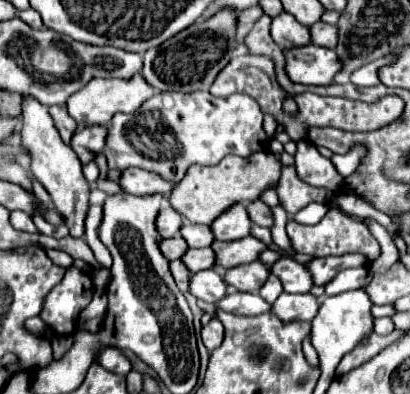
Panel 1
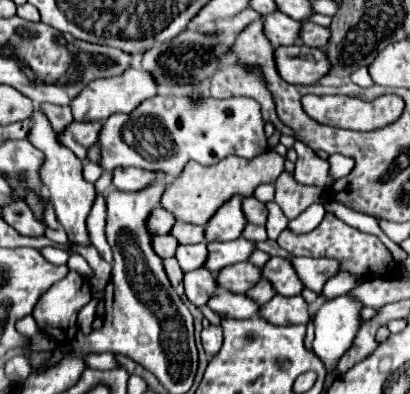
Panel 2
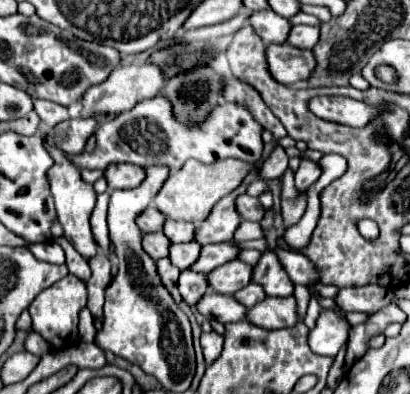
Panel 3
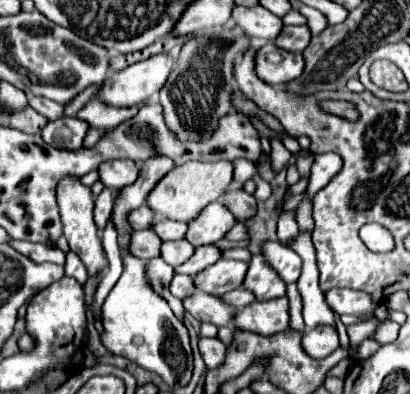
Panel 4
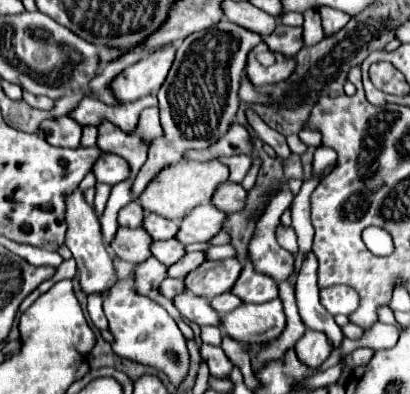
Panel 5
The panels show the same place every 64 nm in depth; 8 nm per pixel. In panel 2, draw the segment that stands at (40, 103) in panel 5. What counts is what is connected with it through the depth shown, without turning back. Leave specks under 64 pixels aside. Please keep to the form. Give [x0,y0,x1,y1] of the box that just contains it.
[40,104,72,132]

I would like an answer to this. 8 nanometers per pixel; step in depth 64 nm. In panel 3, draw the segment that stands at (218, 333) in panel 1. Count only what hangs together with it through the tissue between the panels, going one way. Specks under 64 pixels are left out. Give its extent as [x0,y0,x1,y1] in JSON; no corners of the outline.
[202,332,224,364]

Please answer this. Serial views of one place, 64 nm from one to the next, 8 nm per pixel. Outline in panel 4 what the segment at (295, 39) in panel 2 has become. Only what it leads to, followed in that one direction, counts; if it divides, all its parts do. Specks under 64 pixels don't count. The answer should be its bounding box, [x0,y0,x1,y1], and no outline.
[232,6,282,42]

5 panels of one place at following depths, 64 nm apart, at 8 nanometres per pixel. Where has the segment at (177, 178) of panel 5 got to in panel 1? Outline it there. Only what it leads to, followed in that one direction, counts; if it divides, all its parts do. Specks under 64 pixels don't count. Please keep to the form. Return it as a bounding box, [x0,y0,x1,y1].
[168,152,282,224]

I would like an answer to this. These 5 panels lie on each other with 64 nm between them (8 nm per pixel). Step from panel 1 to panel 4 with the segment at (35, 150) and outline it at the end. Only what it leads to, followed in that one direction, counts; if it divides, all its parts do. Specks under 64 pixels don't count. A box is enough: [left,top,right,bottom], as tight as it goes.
[56,176,108,276]

